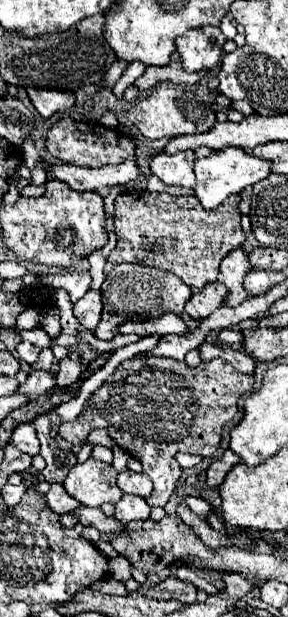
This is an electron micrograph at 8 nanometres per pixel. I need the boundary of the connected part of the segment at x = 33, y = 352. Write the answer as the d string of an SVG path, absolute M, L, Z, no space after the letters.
M21 341L21 343L19 343L19 347L17 347L19 357L21 357L25 363L29 363L29 365L33 365L33 363L37 361L39 351L41 351L39 347L33 347L31 343L25 343L25 341Z

